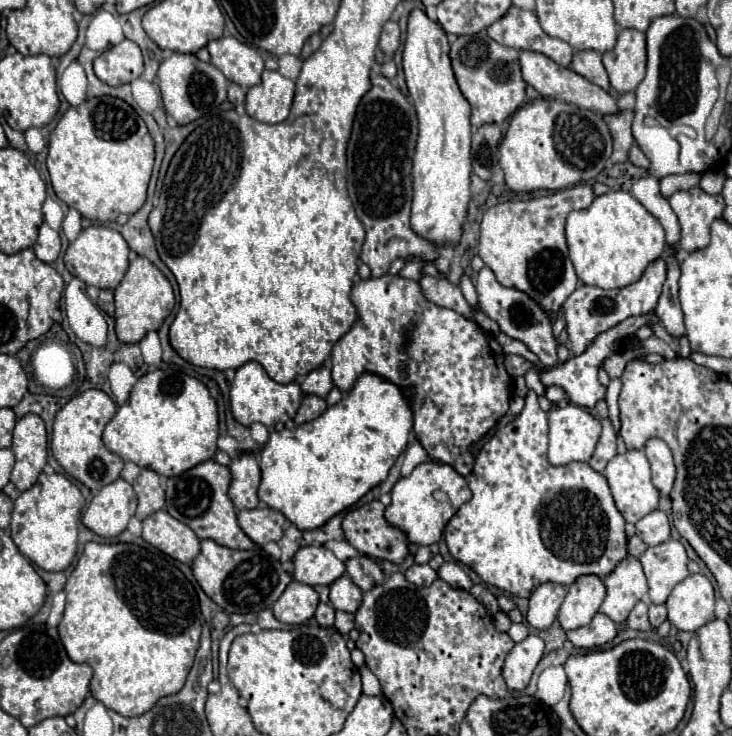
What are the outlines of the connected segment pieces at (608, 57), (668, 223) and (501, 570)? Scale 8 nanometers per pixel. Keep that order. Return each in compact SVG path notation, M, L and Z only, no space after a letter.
M620 30L616 46L602 54L602 64L608 72L610 86L618 94L636 90L646 72L644 32Z
M644 176L640 180L634 182L632 186L632 196L644 204L664 226L666 230L666 246L668 248L676 248L680 242L680 224L678 224L678 216L674 214L674 210L670 208L668 200L660 194L660 186L658 186L658 178L654 176Z
M530 390L528 396L526 396L526 404L522 408L522 412L512 420L508 422L506 426L500 426L490 440L484 442L484 446L480 448L476 460L474 460L474 468L470 472L470 478L468 478L468 486L472 490L472 498L462 504L458 508L458 512L452 516L452 520L446 524L446 530L444 530L444 540L448 544L448 550L450 554L454 556L454 560L470 566L486 584L492 584L500 590L506 590L514 596L520 596L520 598L528 598L532 594L532 590L548 580L556 582L556 584L564 584L564 586L570 586L572 580L576 580L576 576L584 576L584 574L598 574L600 578L608 576L608 572L612 572L612 568L624 560L624 556L628 556L628 550L626 550L626 534L624 534L624 518L622 514L618 512L616 504L614 504L614 498L610 494L610 488L608 488L608 482L606 478L592 470L586 462L570 462L566 466L552 466L546 458L546 446L548 446L548 416L546 412L538 406L538 396Z

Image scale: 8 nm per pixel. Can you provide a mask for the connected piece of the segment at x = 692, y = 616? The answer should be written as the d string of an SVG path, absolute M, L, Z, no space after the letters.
M690 574L670 594L668 620L678 630L694 632L714 620L714 586L702 574Z

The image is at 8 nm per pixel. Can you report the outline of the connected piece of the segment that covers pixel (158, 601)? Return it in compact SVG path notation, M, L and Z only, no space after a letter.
M88 542L76 568L68 576L64 594L64 618L58 624L60 640L70 660L92 666L94 676L90 680L90 692L98 702L122 716L140 716L148 712L158 698L174 694L184 686L200 642L202 612L194 586L178 570L176 560L156 548L146 550L122 542Z

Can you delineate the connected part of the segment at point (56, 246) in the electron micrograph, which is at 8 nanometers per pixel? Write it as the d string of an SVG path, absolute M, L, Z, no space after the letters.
M48 224L40 226L40 236L34 244L34 252L46 264L52 264L58 258L58 254L60 254L60 236Z

